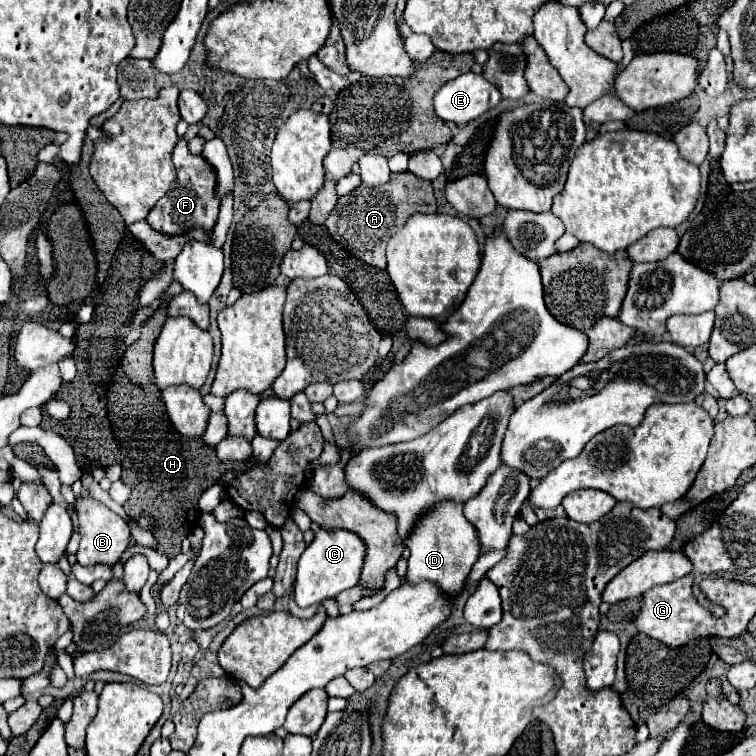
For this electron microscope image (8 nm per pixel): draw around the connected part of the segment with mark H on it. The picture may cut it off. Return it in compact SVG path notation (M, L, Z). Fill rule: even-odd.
M166 305L160 307L148 325L142 329L142 337L128 347L126 359L110 363L110 373L104 369L100 379L104 385L98 393L104 393L104 405L108 407L108 421L120 445L122 483L132 487L132 497L124 503L124 511L132 519L150 515L154 519L152 535L158 543L156 551L168 559L182 551L182 541L196 527L200 515L198 499L214 483L218 483L230 469L246 469L240 463L224 463L216 457L214 449L208 449L200 439L180 437L166 415L162 395L154 385L152 371L152 347L166 321Z

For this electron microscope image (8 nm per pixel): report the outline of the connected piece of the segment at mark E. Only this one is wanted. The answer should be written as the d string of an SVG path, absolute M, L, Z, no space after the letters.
M464 73L446 81L434 95L434 111L446 123L466 125L500 101L500 93L482 75Z

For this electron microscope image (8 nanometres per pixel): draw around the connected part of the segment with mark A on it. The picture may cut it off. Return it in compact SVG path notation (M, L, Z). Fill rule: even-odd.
M392 173L390 181L382 187L360 185L352 193L338 199L330 217L326 219L326 229L332 237L354 257L368 265L386 267L386 243L394 233L398 233L408 217L414 213L436 213L436 199L432 193L432 183L416 177L414 173Z

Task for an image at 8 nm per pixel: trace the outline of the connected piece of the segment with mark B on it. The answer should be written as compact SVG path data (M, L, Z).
M82 497L76 501L76 513L78 513L78 527L80 527L80 547L76 553L76 559L80 565L116 565L116 561L120 559L120 555L124 553L124 549L130 543L130 529L126 525L126 521L116 515L114 511L110 511L106 505L102 505L100 501L92 499L92 497Z

